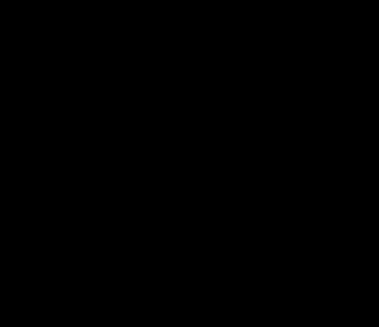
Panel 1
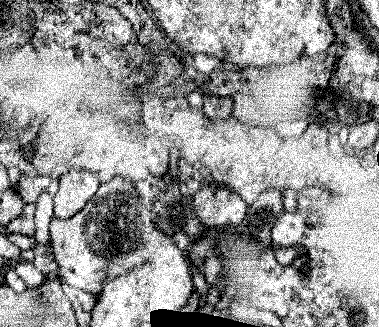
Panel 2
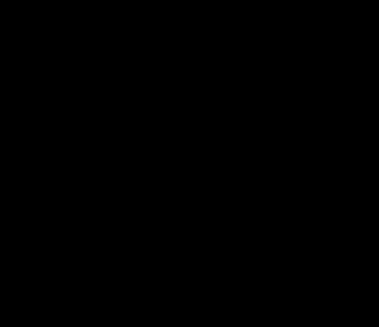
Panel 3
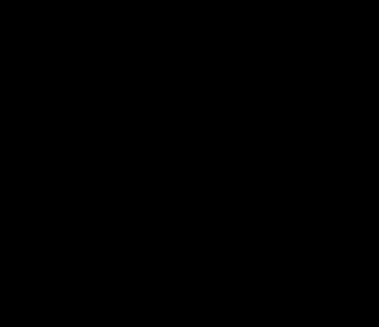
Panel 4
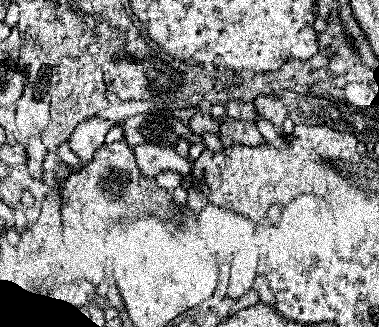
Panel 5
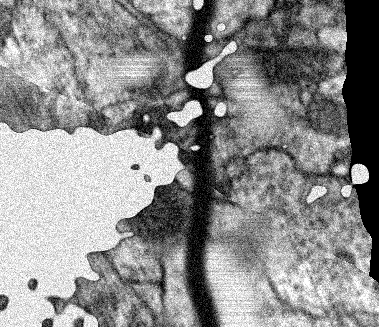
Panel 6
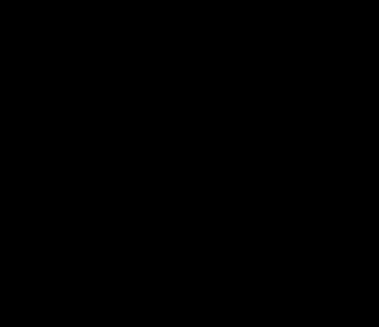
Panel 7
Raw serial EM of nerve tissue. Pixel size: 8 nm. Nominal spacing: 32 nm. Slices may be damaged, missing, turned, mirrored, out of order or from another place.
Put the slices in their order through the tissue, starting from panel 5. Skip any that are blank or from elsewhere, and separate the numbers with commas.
5, 6, 2

